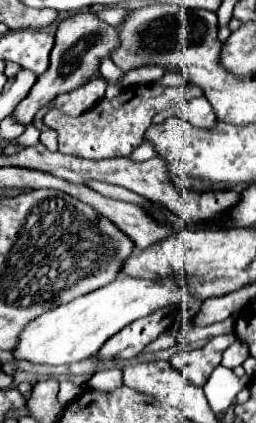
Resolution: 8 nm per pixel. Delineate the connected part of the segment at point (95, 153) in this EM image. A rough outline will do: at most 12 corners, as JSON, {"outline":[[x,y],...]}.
{"outline":[[126,87],[78,117],[52,107],[58,149],[94,161],[128,157],[158,111],[202,91]]}

